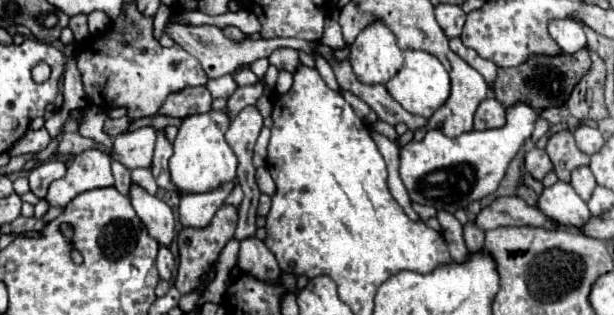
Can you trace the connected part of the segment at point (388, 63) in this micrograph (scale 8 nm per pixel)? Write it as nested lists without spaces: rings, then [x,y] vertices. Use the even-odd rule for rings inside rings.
[[[374,22],[350,46],[350,64],[362,84],[386,84],[402,68],[402,50],[390,28]]]

